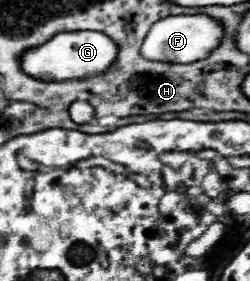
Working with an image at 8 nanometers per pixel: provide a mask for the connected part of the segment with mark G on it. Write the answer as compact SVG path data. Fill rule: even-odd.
M92 30L62 32L42 46L34 50L26 50L26 54L22 54L22 70L28 76L44 82L86 80L106 72L116 62L116 58L118 58L118 44L102 32L92 32Z

